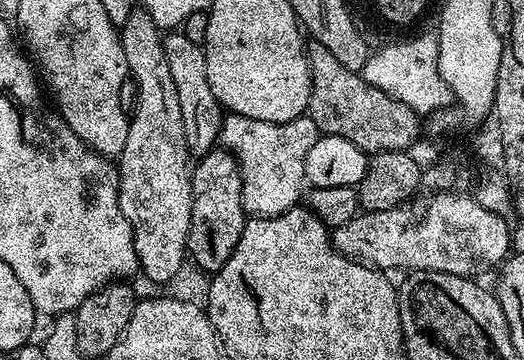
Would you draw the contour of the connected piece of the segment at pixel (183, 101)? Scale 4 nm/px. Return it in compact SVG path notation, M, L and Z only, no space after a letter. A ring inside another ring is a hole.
M169 32L163 38L167 68L171 68L171 80L179 92L179 108L183 112L185 143L194 159L202 158L208 150L218 145L221 137L223 107L207 84L207 60L202 44L191 44L183 32Z

